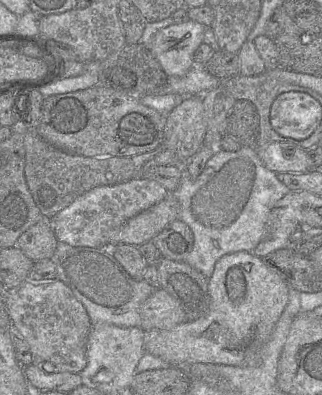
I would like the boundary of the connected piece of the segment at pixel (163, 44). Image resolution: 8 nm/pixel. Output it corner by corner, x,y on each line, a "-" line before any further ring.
189,19
158,31
151,53
168,77
184,76
194,64
194,53
203,42
205,27

